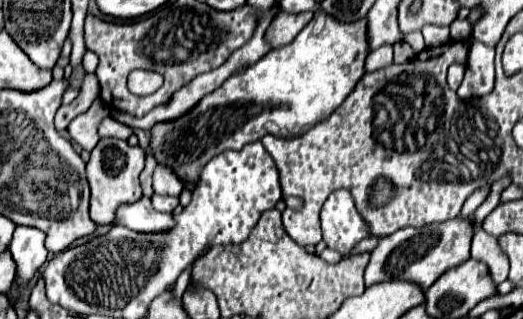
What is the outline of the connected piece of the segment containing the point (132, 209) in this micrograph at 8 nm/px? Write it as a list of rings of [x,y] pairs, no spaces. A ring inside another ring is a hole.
[[[142,195],[142,201],[118,207],[116,225],[124,225],[124,227],[128,227],[132,231],[140,231],[140,233],[152,233],[152,231],[172,229],[174,221],[172,221],[170,213],[158,213],[150,205],[150,199]]]

